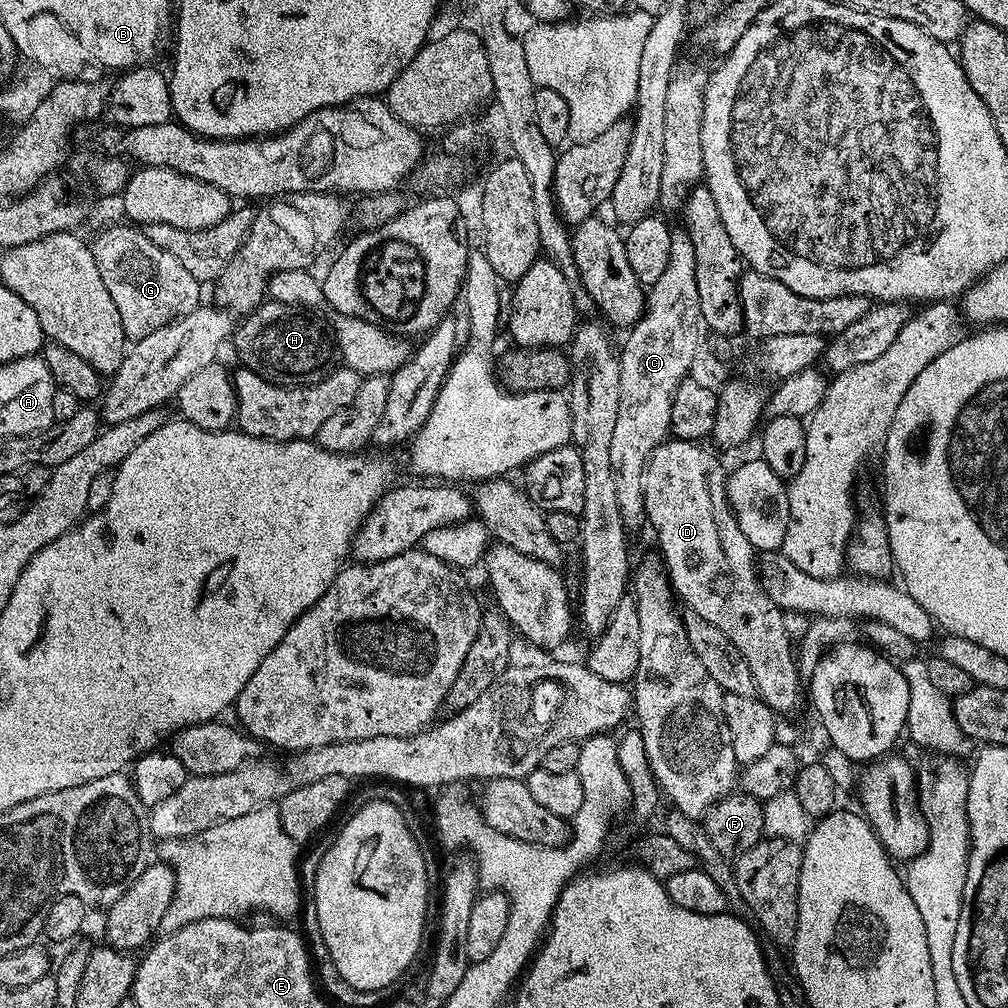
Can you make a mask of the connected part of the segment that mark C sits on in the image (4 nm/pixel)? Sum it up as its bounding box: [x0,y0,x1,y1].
[610,231,702,530]

